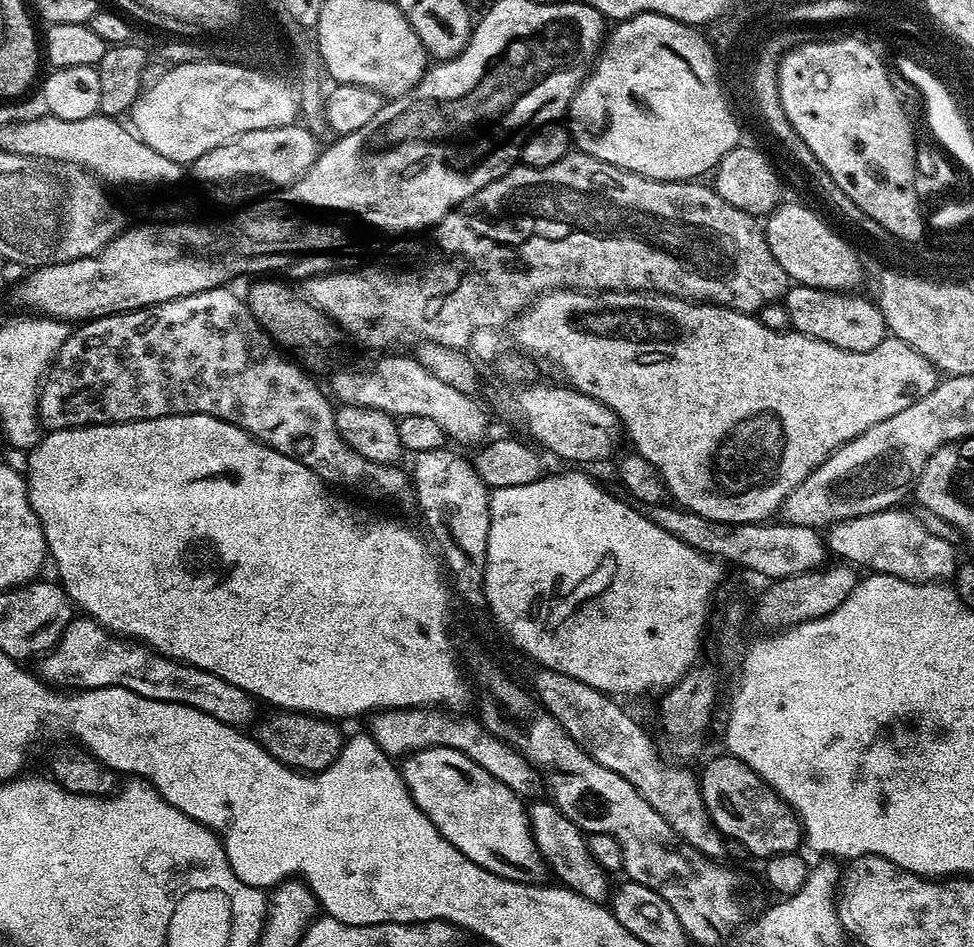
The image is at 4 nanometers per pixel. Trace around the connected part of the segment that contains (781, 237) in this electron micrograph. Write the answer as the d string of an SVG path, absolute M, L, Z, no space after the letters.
M803 202L796 204L781 203L772 209L763 221L766 242L770 246L770 252L774 258L778 258L778 266L786 270L789 281L797 284L805 284L811 288L829 288L832 292L847 292L856 290L863 278L864 272L860 269L860 260L857 249L836 233L826 221L810 209Z

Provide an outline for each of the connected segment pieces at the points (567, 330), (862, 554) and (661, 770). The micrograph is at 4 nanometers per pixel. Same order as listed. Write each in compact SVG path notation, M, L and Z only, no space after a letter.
M552 288L548 292L542 293L535 300L529 303L528 307L523 312L517 315L514 323L511 325L510 331L516 339L515 347L519 351L535 358L537 361L549 360L562 375L565 376L567 383L575 388L577 392L586 394L590 398L594 398L598 402L602 402L610 406L614 410L616 417L622 423L623 429L632 438L631 447L639 452L642 458L646 458L646 462L650 462L659 470L660 476L664 479L664 484L668 487L671 499L675 501L681 508L688 509L689 512L696 512L702 518L710 518L714 522L726 522L727 524L762 524L773 519L772 516L781 511L786 502L786 498L796 489L811 472L822 462L826 462L826 458L835 452L836 449L842 447L846 442L850 442L854 438L858 438L858 434L862 434L870 426L874 426L878 422L886 422L886 418L894 418L894 414L898 414L898 410L906 410L906 406L910 406L914 402L918 402L918 398L922 398L926 394L930 394L930 390L934 390L934 386L938 382L938 373L936 367L925 358L918 350L914 350L914 346L910 346L906 342L895 338L885 338L882 342L878 342L878 346L874 346L874 350L866 350L865 352L855 352L854 350L842 350L838 346L830 346L830 342L822 342L818 338L810 338L806 334L789 330L787 332L775 332L770 330L770 326L762 326L759 315L749 314L747 312L739 312L736 308L724 308L720 304L706 304L695 300L683 300L681 296L668 296L665 292L638 292L635 290L585 290L583 288Z
M900 506L883 508L881 512L833 523L826 532L827 549L836 555L833 557L853 566L869 567L872 572L890 574L916 584L951 581L958 567L957 549L938 538L938 534L930 534L915 511L903 512L902 509Z
M540 668L533 678L531 687L538 693L539 703L560 723L574 738L584 751L589 752L606 770L614 770L614 774L622 774L646 802L678 835L694 850L698 850L706 858L720 862L724 857L725 837L714 826L710 814L706 810L706 802L700 793L700 782L684 768L674 768L660 757L654 741L648 732L623 708L615 704L613 697L607 692L599 692L597 688L586 686L586 682L575 680L561 672L551 672L549 668Z

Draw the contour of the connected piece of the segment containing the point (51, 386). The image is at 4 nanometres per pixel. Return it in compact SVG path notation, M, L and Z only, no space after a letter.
M231 287L211 288L198 294L190 294L182 298L174 298L170 302L162 302L154 306L140 308L137 312L119 312L113 316L103 316L97 320L90 320L79 325L80 328L69 333L62 346L62 350L56 356L56 362L48 370L48 375L40 390L40 423L48 432L57 432L63 428L81 428L91 424L121 424L122 422L134 422L135 420L149 420L150 418L162 418L163 416L185 416L186 414L206 414L219 420L230 422L242 430L246 430L256 439L271 448L277 448L279 452L285 452L293 456L298 462L302 462L310 470L314 470L329 485L344 488L357 488L360 492L369 492L372 496L400 496L404 491L409 491L410 476L403 472L400 466L379 464L376 461L367 460L362 454L356 453L350 445L343 440L342 434L335 424L334 404L326 395L325 389L320 389L295 359L284 360L285 353L281 351L275 340L260 327L260 323L252 317L247 303L240 300L231 292Z

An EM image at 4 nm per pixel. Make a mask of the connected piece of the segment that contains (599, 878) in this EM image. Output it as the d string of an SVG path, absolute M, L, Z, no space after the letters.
M551 802L531 805L530 819L534 842L538 846L547 871L551 875L553 872L560 879L557 881L563 887L570 889L571 892L576 892L582 898L597 902L607 901L610 896L610 888L608 890L610 876L591 854L588 845L589 837L581 832L578 826L574 826L574 822L570 822L570 818L562 815L556 805Z

